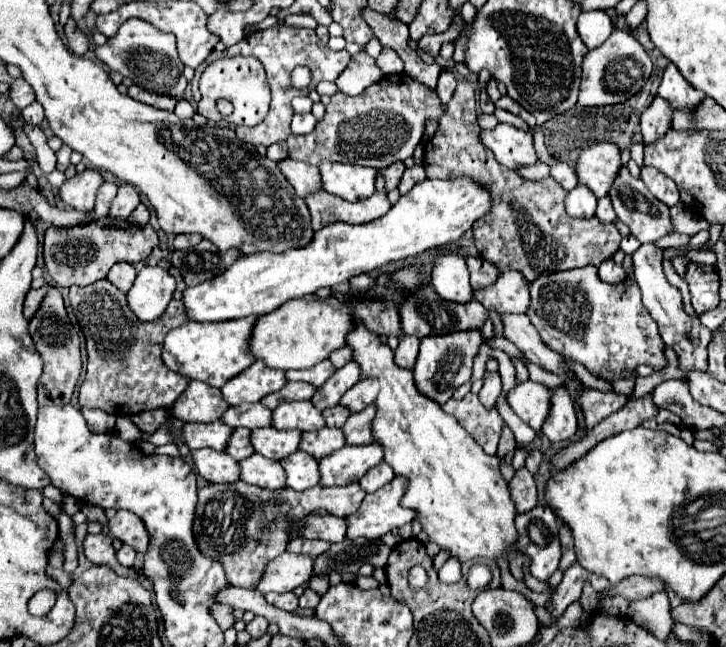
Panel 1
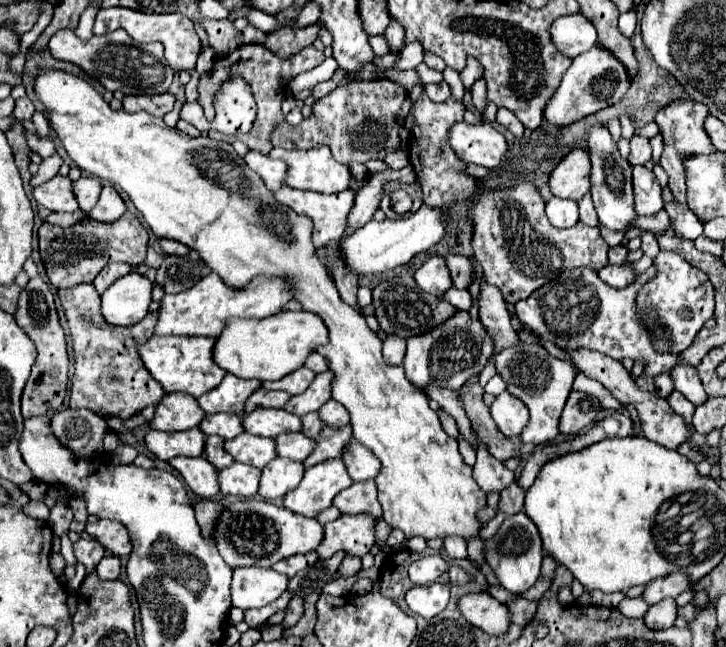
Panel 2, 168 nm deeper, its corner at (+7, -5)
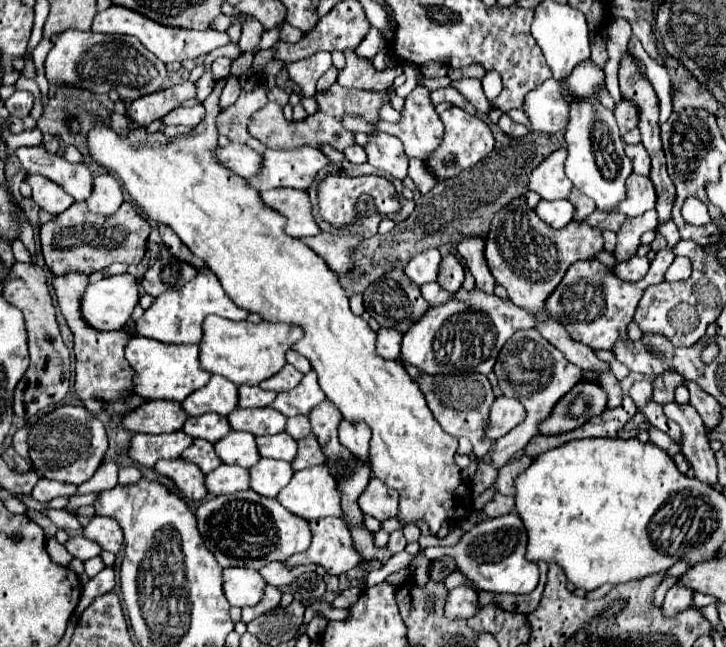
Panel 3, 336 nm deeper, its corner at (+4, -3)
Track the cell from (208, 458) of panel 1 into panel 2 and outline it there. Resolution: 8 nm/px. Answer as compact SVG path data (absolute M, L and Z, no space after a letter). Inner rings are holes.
M176 456L170 460L170 466L180 472L188 488L200 498L214 498L220 494L218 468L214 468L208 460L204 460L204 456L200 458Z

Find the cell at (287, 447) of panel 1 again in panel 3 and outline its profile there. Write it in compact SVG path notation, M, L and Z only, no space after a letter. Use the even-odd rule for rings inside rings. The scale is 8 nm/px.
M229 432L225 438L215 442L215 452L223 464L235 464L249 468L259 460L255 438L241 432Z

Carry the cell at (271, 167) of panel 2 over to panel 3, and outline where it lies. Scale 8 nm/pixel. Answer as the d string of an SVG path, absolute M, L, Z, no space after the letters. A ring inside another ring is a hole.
M229 142L227 146L217 146L215 160L241 178L249 178L249 174L257 174L257 170L261 170L261 156L245 144Z

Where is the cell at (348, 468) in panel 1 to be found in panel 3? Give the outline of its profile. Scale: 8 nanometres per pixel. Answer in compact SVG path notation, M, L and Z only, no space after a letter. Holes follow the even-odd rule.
M323 464L295 472L291 482L277 494L277 500L285 510L305 520L341 516L337 480Z

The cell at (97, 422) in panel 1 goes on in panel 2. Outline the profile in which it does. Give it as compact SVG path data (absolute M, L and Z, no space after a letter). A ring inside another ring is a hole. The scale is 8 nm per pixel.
M66 408L58 414L54 414L50 424L52 424L52 432L76 456L94 460L104 452L102 440L108 432L106 418L102 418L90 410Z

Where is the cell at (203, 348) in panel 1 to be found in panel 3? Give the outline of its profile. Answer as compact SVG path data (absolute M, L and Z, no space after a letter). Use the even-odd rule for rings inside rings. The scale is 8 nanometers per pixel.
M131 336L127 346L125 346L125 358L129 360L135 376L133 376L133 392L139 394L145 400L173 400L173 402L181 402L185 400L191 392L203 388L209 382L209 372L205 372L199 364L199 346L195 344L163 344L151 338L143 338L143 336Z

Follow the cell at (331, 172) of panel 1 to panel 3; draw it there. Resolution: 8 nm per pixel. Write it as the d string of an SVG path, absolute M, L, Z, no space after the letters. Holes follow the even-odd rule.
M301 146L293 150L265 150L261 172L247 178L247 184L257 192L271 190L271 188L299 188L307 190L317 170L325 168L329 160L319 148Z

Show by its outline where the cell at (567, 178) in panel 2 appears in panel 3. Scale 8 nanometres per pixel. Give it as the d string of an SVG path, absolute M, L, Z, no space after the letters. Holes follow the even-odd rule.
M565 148L549 154L549 158L545 158L537 168L529 172L527 188L537 192L543 200L567 198L573 184L565 176L563 162L565 162Z

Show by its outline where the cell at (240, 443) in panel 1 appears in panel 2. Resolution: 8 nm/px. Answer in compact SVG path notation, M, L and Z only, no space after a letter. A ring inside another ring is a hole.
M206 436L204 456L206 456L218 470L224 470L224 468L228 468L228 466L234 462L234 458L226 452L224 442L226 442L226 440L222 440L222 436Z

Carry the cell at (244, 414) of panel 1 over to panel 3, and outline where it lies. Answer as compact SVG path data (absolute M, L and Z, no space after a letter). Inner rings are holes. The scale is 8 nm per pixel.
M201 414L197 418L187 418L181 430L191 438L203 438L207 442L217 442L231 432L229 422L225 422L225 416L217 414Z

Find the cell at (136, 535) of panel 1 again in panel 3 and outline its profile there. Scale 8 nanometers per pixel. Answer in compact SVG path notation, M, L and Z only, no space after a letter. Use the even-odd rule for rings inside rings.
M93 516L83 530L83 536L97 542L103 550L109 550L109 552L119 552L123 546L121 526L107 516Z

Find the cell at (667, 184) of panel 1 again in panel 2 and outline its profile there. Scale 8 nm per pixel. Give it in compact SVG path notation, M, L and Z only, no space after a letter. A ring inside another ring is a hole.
M634 166L634 206L640 216L652 216L664 208L662 188L652 170L646 166Z

